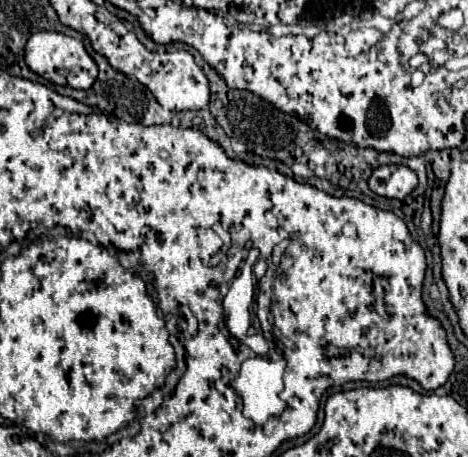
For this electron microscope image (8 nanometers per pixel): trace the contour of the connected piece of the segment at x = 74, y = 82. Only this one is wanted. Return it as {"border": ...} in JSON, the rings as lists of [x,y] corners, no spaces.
{"border":[[[37,32],[33,34],[25,44],[25,64],[31,68],[31,72],[43,76],[45,80],[59,84],[59,86],[71,86],[77,90],[87,90],[97,78],[97,64],[93,58],[85,52],[83,44],[71,36],[59,34],[59,32]]]}

